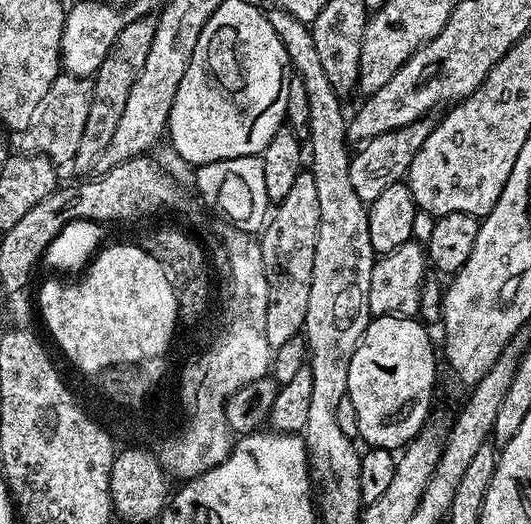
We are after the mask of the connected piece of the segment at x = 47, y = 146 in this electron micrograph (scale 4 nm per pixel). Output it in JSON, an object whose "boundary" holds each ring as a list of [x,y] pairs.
{"boundary":[[[60,73],[51,90],[47,90],[47,98],[39,102],[36,114],[31,118],[29,131],[24,133],[26,149],[47,156],[58,166],[68,165],[79,150],[79,138],[83,138],[83,126],[87,126],[87,110],[91,110],[93,82],[90,77],[72,76]]]}

